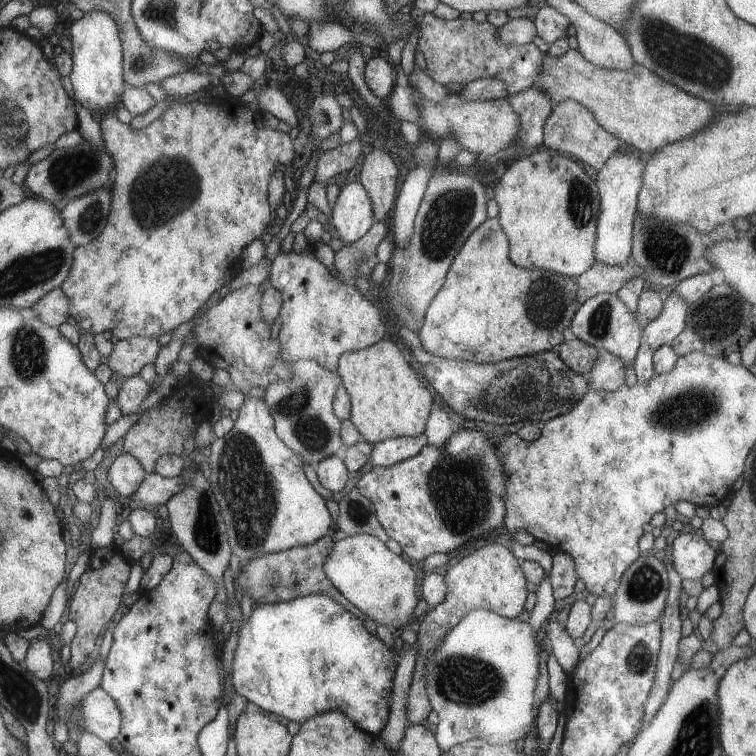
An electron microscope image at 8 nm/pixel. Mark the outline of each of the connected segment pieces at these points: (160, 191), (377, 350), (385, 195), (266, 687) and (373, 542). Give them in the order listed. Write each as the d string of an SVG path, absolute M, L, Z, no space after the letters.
M173 100L159 118L141 129L133 129L129 124L122 124L113 112L101 113L97 117L101 136L105 142L104 150L111 156L114 163L112 184L109 186L109 220L107 220L107 226L94 240L74 248L69 274L63 280L63 284L59 286L70 302L70 314L79 326L79 332L89 334L91 337L109 331L118 339L127 339L134 335L157 339L164 332L173 331L173 328L189 321L219 286L224 286L229 278L235 277L235 272L239 270L237 260L239 260L241 248L247 246L249 242L253 241L253 238L257 238L265 230L265 226L269 222L268 188L265 188L268 186L267 178L275 174L273 170L279 160L283 160L283 164L291 162L291 158L293 158L291 156L291 140L288 134L281 134L281 138L279 138L280 132L264 126L260 111L253 112L235 101L233 104L232 102L226 104L218 100L213 103L195 101L181 104L179 101Z
M381 340L354 352L345 352L338 360L340 385L350 401L349 421L364 442L373 446L396 437L419 437L429 419L429 392L421 386L417 374L403 360L401 352L389 340Z
M373 147L364 153L359 181L370 196L375 221L383 221L395 198L395 163L381 148Z
M312 593L275 603L251 604L249 618L241 620L237 646L233 650L231 683L246 701L265 712L299 724L324 711L344 713L358 729L371 736L379 734L389 719L389 696L397 666L394 648L389 651L367 634L363 624L329 596Z
M359 534L335 540L325 558L323 570L331 585L375 625L389 628L395 622L397 626L405 624L413 606L417 604L415 594L419 591L415 589L411 566L395 556L378 537Z

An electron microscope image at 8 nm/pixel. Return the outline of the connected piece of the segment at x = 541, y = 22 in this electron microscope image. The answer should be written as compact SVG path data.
M543 4L538 7L533 24L536 35L551 45L558 39L567 38L566 32L570 21L555 8Z

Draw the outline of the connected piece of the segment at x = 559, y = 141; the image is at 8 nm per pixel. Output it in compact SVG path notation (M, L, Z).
M572 99L561 100L552 108L542 127L542 144L550 150L563 152L563 155L577 158L599 171L615 154L619 139L606 132L595 119L591 110Z

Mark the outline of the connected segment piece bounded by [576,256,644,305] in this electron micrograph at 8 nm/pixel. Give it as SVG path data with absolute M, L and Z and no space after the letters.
M628 258L621 267L594 263L583 275L577 276L577 304L602 293L615 293L632 277L643 277L644 273Z

